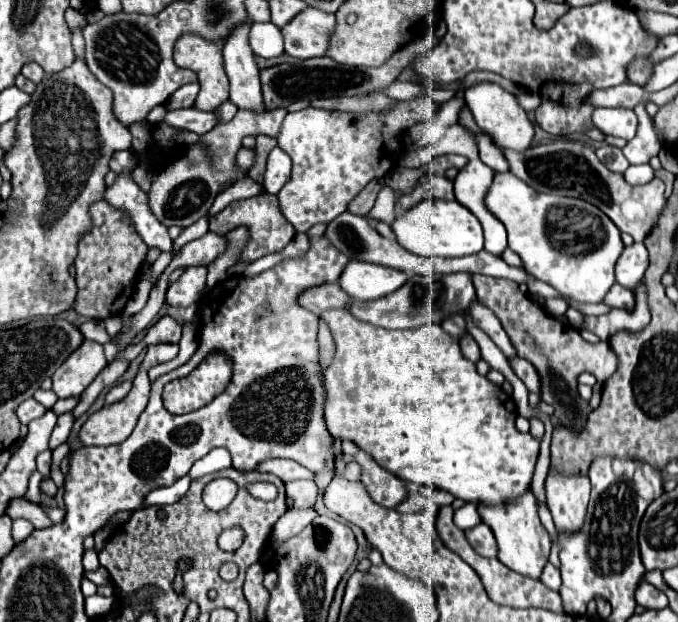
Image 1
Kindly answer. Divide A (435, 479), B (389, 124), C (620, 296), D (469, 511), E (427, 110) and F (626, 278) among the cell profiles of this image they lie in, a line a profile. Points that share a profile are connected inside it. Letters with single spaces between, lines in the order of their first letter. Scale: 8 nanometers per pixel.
A
B E
C
D
F

